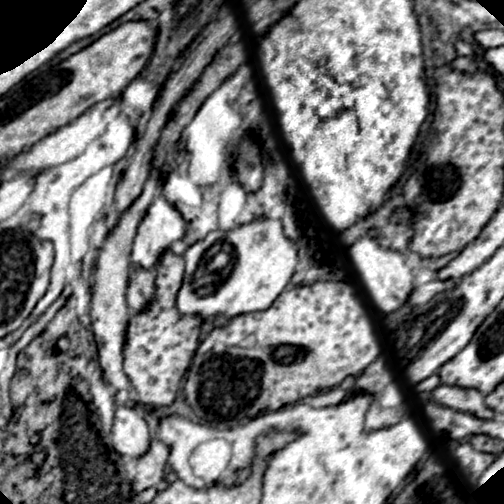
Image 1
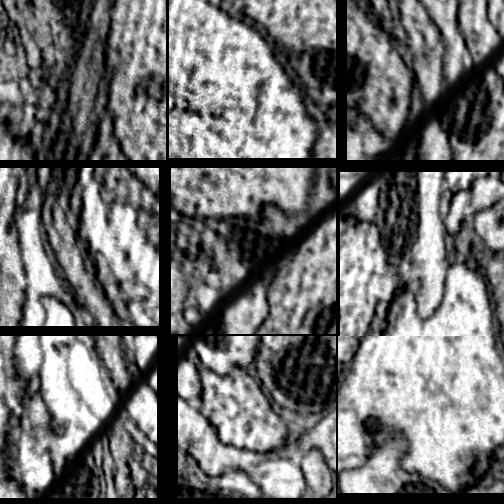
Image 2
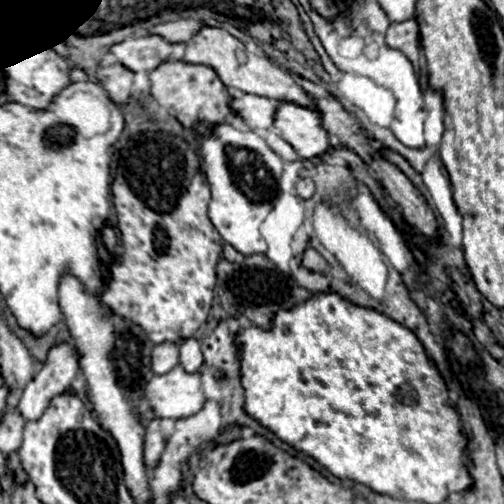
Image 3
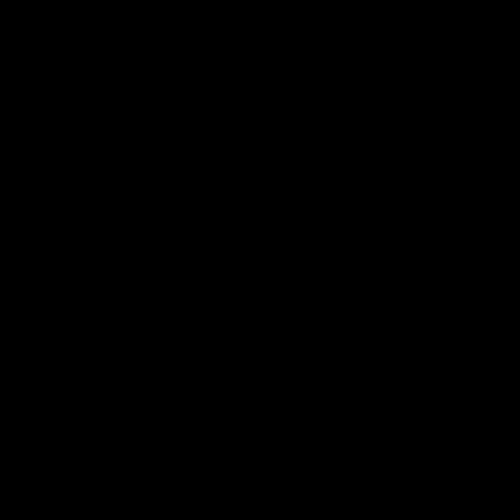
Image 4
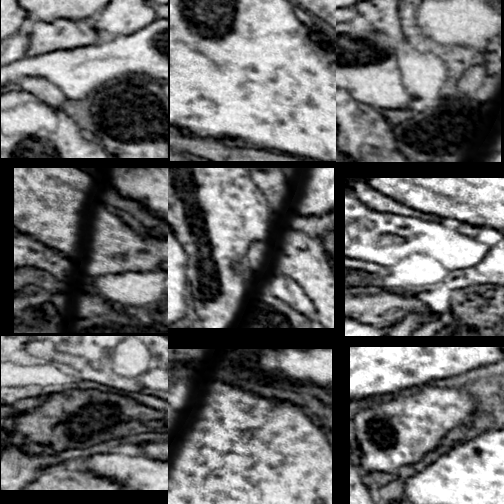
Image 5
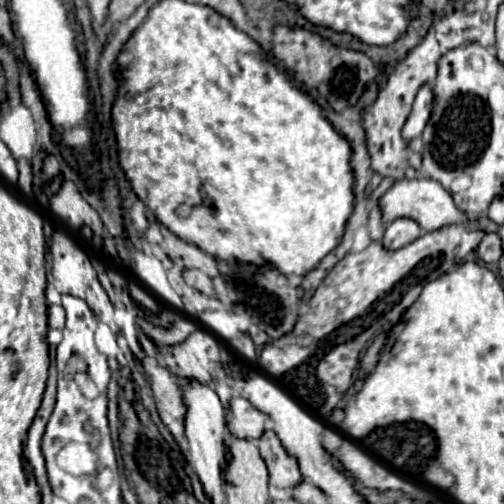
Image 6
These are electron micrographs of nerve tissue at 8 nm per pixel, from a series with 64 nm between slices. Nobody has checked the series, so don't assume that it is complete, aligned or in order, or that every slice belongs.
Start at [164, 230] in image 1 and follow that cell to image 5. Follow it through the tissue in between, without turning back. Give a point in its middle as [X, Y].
[163, 483]

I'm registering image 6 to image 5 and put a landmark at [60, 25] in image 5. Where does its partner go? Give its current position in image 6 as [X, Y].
[263, 459]

